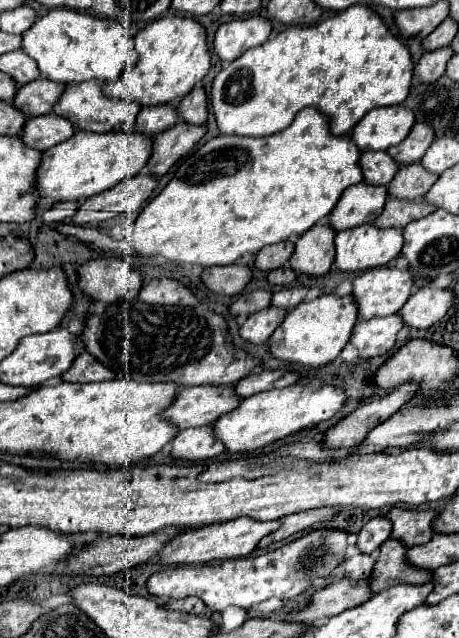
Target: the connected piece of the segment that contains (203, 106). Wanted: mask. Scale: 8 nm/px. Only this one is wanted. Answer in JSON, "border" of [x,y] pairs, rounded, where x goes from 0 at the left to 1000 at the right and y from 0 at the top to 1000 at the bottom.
{"border":[[[429,135],[390,160],[394,188],[416,194],[447,194],[451,191],[451,144],[442,135]]]}

